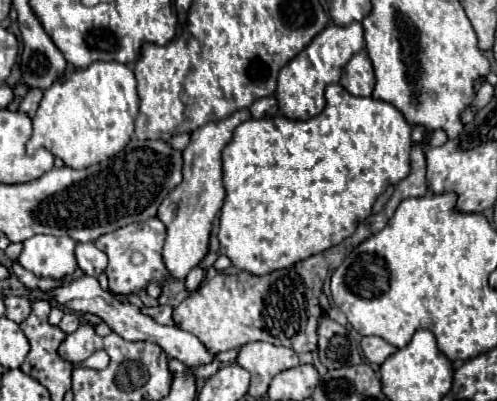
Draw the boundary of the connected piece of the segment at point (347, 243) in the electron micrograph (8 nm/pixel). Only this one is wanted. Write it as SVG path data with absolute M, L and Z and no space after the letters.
M414 144L412 156L410 156L410 174L398 182L394 194L386 202L384 210L378 214L372 214L366 218L364 226L358 228L358 232L350 238L346 238L342 244L314 254L290 268L270 272L266 276L254 276L248 272L238 274L216 274L212 280L202 282L202 286L192 292L184 302L180 302L174 308L172 320L178 328L194 334L208 352L224 352L238 348L246 342L264 340L270 344L282 344L286 348L292 348L294 352L314 352L318 348L318 320L322 316L322 310L318 306L318 296L322 292L324 278L328 274L328 266L340 256L346 256L350 250L354 250L366 236L372 236L380 232L388 220L390 214L398 208L398 204L404 198L422 198L426 196L426 158L420 144Z

